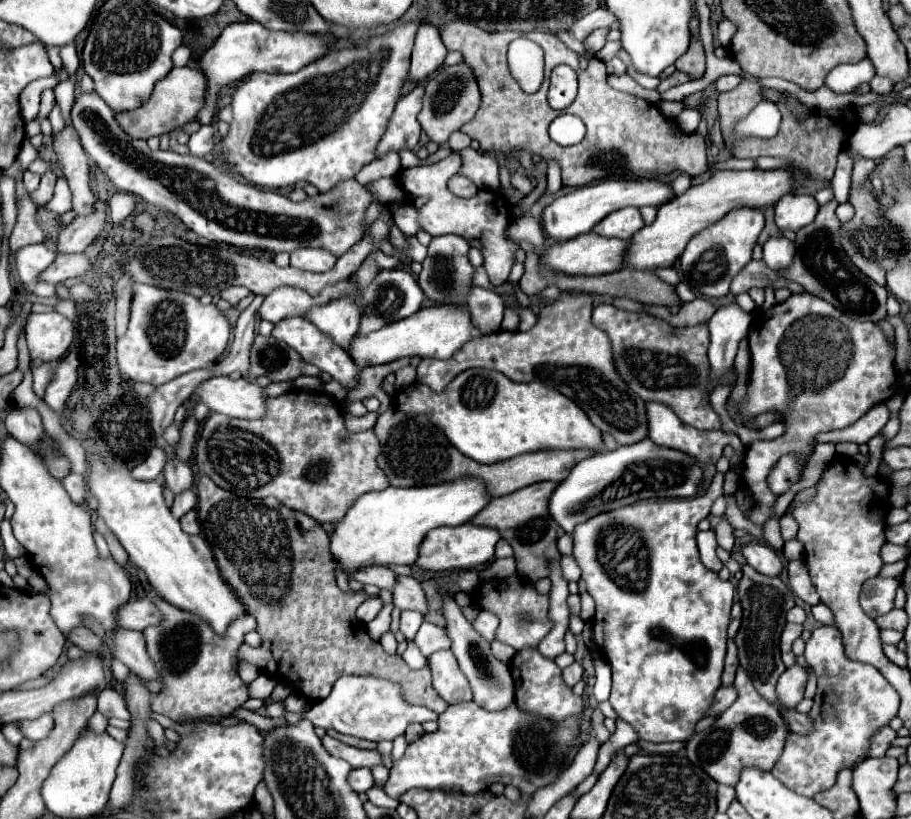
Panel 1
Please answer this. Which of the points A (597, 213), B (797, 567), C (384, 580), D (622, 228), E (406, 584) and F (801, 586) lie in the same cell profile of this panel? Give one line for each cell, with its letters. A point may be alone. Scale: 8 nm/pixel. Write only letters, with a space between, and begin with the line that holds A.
A
B F
C
D
E

